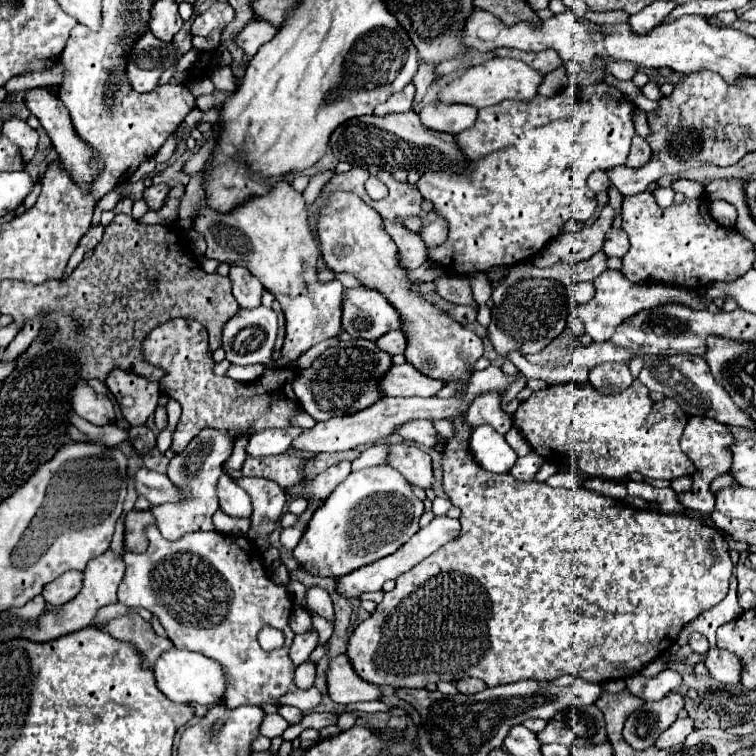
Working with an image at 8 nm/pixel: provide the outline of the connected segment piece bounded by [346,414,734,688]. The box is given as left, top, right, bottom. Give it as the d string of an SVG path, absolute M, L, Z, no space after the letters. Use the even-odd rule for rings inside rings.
M458 416L452 420L454 436L446 440L442 452L442 488L450 502L462 510L460 534L444 544L440 550L424 558L420 564L404 572L396 578L396 588L384 594L384 600L378 604L376 612L364 620L348 640L348 660L354 664L354 670L362 680L370 684L388 684L394 688L426 688L430 682L458 682L460 678L480 678L486 686L500 686L512 684L524 678L534 680L554 680L564 674L572 674L590 682L604 682L604 680L618 680L628 678L640 672L648 662L660 658L668 652L668 648L676 642L680 630L696 620L704 610L716 606L728 592L730 576L734 572L734 564L730 560L728 542L726 538L712 526L704 524L702 520L694 520L686 514L660 514L650 510L638 510L630 506L626 500L608 498L596 494L586 488L568 490L568 488L552 488L546 482L520 482L512 474L494 474L486 472L480 464L476 464L474 456L470 456L470 424L466 424L466 416ZM714 538L714 546L718 548L718 556L710 556L710 540Z

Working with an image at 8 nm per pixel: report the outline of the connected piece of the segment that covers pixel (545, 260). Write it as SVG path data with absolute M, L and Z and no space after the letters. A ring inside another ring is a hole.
M604 206L600 218L578 232L564 232L558 238L554 238L534 260L532 264L538 268L548 268L558 262L566 262L570 266L580 264L582 260L588 260L592 254L602 250L604 244L604 234L614 222L614 208Z

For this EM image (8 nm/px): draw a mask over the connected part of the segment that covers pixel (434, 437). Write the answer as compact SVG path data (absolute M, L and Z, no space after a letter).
M410 420L402 424L402 428L398 428L398 434L406 440L424 444L428 448L434 448L438 442L438 432L430 420Z

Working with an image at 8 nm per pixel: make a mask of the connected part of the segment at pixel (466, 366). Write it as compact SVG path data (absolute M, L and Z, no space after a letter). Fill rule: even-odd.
M332 192L318 216L316 238L328 270L334 274L352 274L366 288L384 294L386 300L394 304L396 312L400 312L402 332L406 332L408 340L404 352L406 362L410 362L418 372L442 380L444 384L466 384L466 380L470 380L470 372L474 370L474 364L484 350L482 340L416 292L414 284L408 280L406 270L398 262L398 248L384 230L382 218L378 212L374 212L374 208L350 192Z

